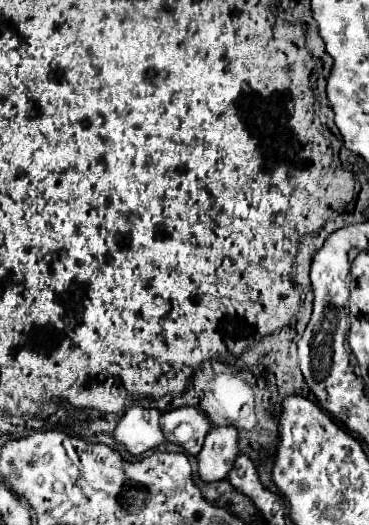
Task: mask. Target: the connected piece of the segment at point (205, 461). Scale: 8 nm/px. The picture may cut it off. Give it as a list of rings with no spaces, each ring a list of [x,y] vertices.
[[[211,428],[205,436],[203,448],[197,454],[197,476],[203,482],[223,480],[237,458],[237,430],[235,428]]]

